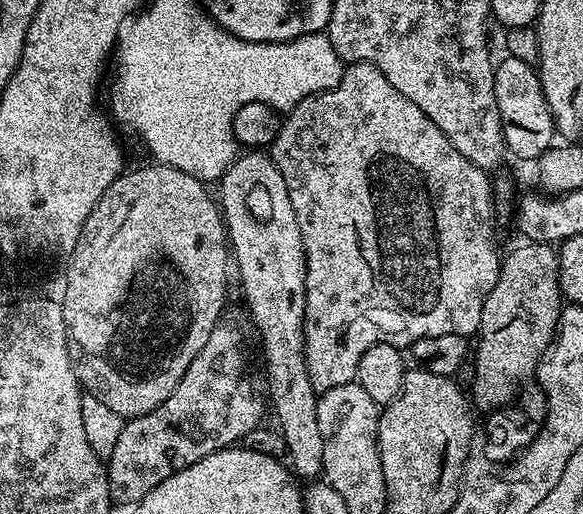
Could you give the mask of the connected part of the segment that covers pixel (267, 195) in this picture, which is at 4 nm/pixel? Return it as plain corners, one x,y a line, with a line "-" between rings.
248,150
245,151
243,154
245,156
237,155
235,159
233,159
232,163
225,167
222,175
219,177
218,185
220,184
220,196
218,192
218,203
222,209
222,215
224,218
224,223
226,225
226,236
227,239
230,241
230,252
231,255
234,257
234,268
235,271
236,268
238,271
240,271
240,284
242,287
244,287
244,296
246,299
248,299
248,306
252,310
252,320
254,323
256,323
257,330
260,331
260,344
262,347
264,347
264,368
266,371
268,371
268,392
270,395
272,395
272,404
270,400
270,408
271,411
272,408
274,411
276,411
277,422
275,421
275,423
278,425
278,431
280,431
280,433
282,434
282,438
286,438
286,446
288,447
286,456
287,459
292,459
292,464
290,463
291,471
295,473
295,475
299,477
301,481
303,481
302,479
304,479
304,482
312,482
315,481
317,477
319,477
324,471
324,443
322,442
322,430
318,430
318,393
316,391
316,388
310,382
310,374
308,373
308,367
306,366
306,354
304,353
304,315
306,314
306,257
304,256
304,243
302,242
302,234
300,233
300,227
298,226
298,218
294,214
294,206
290,202
290,194
286,190
286,182
282,178
282,174
278,170
278,166
276,165
276,163
274,163
274,161
272,161
271,155
269,155
269,153
264,150

